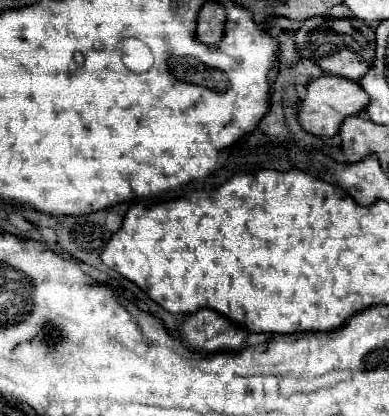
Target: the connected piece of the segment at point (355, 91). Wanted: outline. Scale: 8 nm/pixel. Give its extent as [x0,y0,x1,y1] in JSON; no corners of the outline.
[297,75,369,137]

